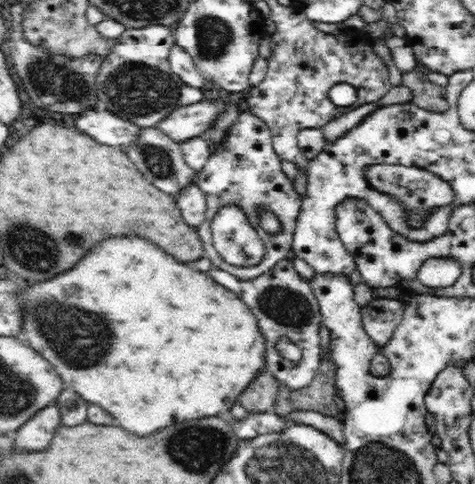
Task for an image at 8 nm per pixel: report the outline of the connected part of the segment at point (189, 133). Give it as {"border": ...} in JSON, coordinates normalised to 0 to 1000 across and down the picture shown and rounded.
{"border":[[[425,209],[364,227],[345,248],[328,256],[328,267],[366,293],[413,285],[434,273],[453,252],[467,217],[459,209]]]}

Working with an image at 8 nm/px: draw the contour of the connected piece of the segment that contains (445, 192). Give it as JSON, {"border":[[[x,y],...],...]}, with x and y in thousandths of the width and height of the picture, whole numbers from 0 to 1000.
{"border":[[[792,335],[762,343],[762,364],[783,390],[829,407],[851,432],[851,452],[867,471],[884,471],[914,432],[956,417],[958,401],[952,386],[918,360],[880,345],[859,345],[838,337]]]}

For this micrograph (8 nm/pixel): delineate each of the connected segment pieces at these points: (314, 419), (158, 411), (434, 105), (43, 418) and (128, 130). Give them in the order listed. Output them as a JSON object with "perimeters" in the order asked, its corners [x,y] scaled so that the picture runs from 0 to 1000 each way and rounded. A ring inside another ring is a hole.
{"perimeters":[[[[636,847],[619,849],[602,860],[589,860],[594,868],[608,876],[613,872],[640,874],[642,878],[655,878],[674,893],[691,899],[691,903],[705,909],[716,921],[722,921],[728,909],[726,897],[722,895],[724,874],[707,862],[678,855],[661,847]]],[[[227,492],[177,525],[177,533],[143,562],[118,566],[118,574],[97,574],[88,583],[63,583],[48,579],[46,591],[38,591],[42,620],[46,620],[46,640],[51,640],[51,665],[46,665],[46,686],[42,696],[59,715],[82,727],[93,740],[118,760],[124,777],[131,777],[135,795],[152,798],[177,826],[189,835],[215,841],[223,851],[232,851],[244,868],[253,868],[253,880],[269,893],[307,901],[320,897],[345,880],[371,876],[371,872],[392,872],[392,868],[413,868],[413,864],[438,864],[467,855],[497,835],[501,814],[539,781],[547,764],[556,764],[556,702],[543,686],[539,657],[531,645],[518,636],[514,624],[484,599],[472,599],[472,591],[455,587],[446,574],[434,566],[404,558],[392,545],[375,545],[371,533],[349,525],[341,512],[320,504],[307,492]]],[[[878,126],[863,149],[851,151],[848,176],[863,184],[874,217],[899,229],[933,233],[945,221],[937,180],[897,165],[888,138],[893,136]]],[[[105,835],[80,847],[36,888],[32,921],[48,932],[93,930],[126,878],[126,845],[118,835]]],[[[229,227],[177,229],[162,244],[164,269],[211,298],[265,310],[293,291],[297,262]]]]}

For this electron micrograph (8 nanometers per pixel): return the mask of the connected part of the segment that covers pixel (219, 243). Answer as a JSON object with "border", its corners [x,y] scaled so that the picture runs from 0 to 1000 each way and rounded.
{"border":[[[497,424],[469,426],[455,440],[444,483],[451,514],[478,545],[522,552],[556,533],[554,500]]]}

